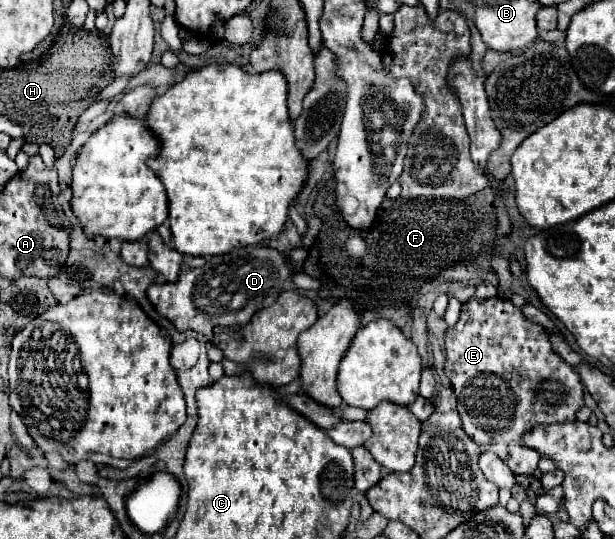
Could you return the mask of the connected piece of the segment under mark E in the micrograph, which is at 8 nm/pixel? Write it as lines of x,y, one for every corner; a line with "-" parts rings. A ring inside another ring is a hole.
468,298
462,304
460,320
446,332
446,376
458,398
458,412
466,434
482,448
500,456
500,460
516,476
532,476
542,454
520,444
520,436
534,424
542,422
574,422
576,412
584,406
584,386
578,372
564,362
552,348
552,340
544,326
530,322
520,308
504,298

